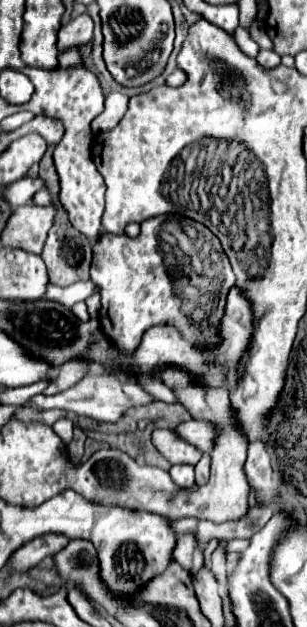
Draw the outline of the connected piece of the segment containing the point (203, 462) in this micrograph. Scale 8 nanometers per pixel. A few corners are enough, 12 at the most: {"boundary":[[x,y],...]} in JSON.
{"boundary":[[210,455],[196,463],[196,483],[206,483],[210,475]]}

